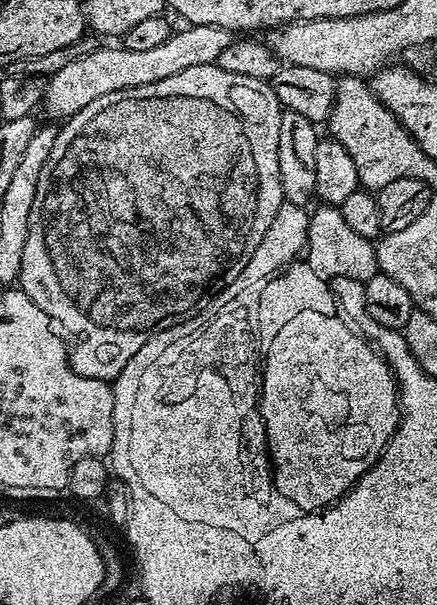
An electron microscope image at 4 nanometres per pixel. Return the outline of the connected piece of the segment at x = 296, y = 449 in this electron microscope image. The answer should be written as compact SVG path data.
M332 309L328 313L328 321L326 321L328 345L322 345L322 315L318 315L314 319L310 319L310 315L302 315L302 321L288 321L284 326L275 328L268 339L270 345L266 349L266 357L264 349L264 364L260 377L260 400L265 404L266 421L269 424L270 437L273 440L273 444L268 448L268 458L272 464L274 488L282 495L287 504L304 509L306 512L320 511L323 507L330 507L335 501L347 495L356 486L361 475L382 456L382 450L385 449L388 441L394 435L400 418L398 384L395 383L394 375L390 372L386 360L378 354L370 343L352 329L348 328L342 331L344 324L345 321L338 309Z

